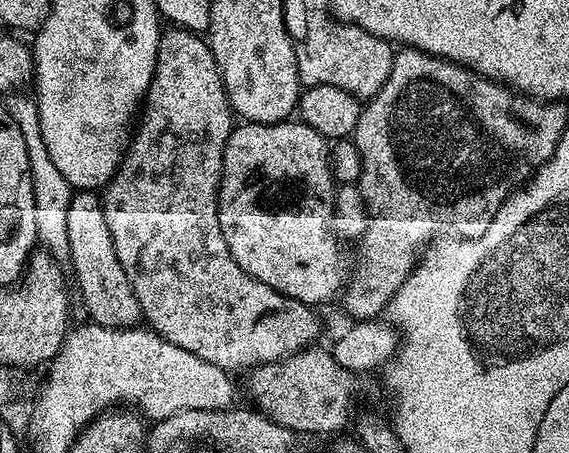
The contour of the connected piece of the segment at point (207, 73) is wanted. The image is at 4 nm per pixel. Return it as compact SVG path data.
M167 27L159 34L159 50L155 74L151 86L147 89L146 98L141 106L141 116L137 121L137 132L132 136L119 170L111 178L110 185L101 193L101 204L105 223L109 227L109 235L113 235L113 247L117 251L117 259L121 259L121 267L129 275L129 283L133 283L139 305L143 308L143 317L146 324L163 340L173 343L177 347L185 347L193 355L205 359L205 363L213 363L217 367L228 371L244 369L250 371L261 365L271 365L275 362L284 362L289 357L302 354L308 347L314 346L319 337L319 321L315 318L316 310L310 305L303 305L297 299L285 297L282 293L253 279L233 259L229 247L225 243L225 235L221 235L219 222L219 182L223 179L223 156L225 143L229 139L233 128L233 110L227 100L227 89L223 85L223 77L211 53L210 44L200 34L192 33L190 29L182 27Z

